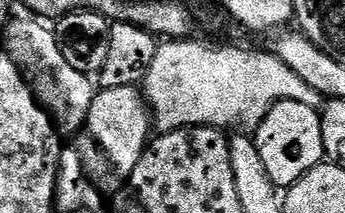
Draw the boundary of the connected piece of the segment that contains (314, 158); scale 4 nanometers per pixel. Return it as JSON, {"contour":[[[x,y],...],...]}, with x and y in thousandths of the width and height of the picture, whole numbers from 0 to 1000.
{"contour":[[[809,469],[736,606],[733,653],[791,864],[829,892],[939,756],[939,648],[930,634],[928,521],[858,469]]]}

